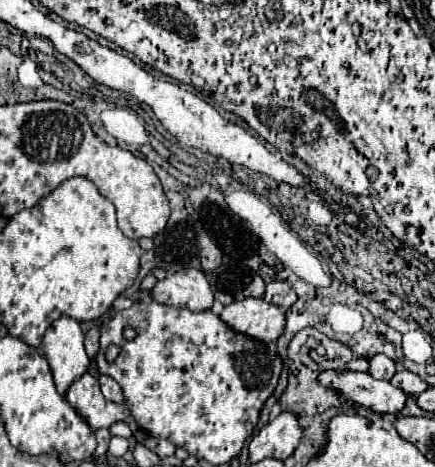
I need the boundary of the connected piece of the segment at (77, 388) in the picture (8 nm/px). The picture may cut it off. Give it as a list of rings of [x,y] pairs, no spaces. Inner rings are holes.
[[[84,373],[82,377],[78,377],[66,391],[66,399],[72,407],[76,407],[76,411],[86,419],[86,423],[92,429],[102,429],[102,427],[110,427],[112,423],[124,421],[130,425],[134,437],[138,437],[138,441],[148,439],[148,433],[144,433],[136,419],[132,417],[130,409],[126,403],[118,405],[118,403],[108,403],[100,391],[98,379],[94,379],[90,373]]]

